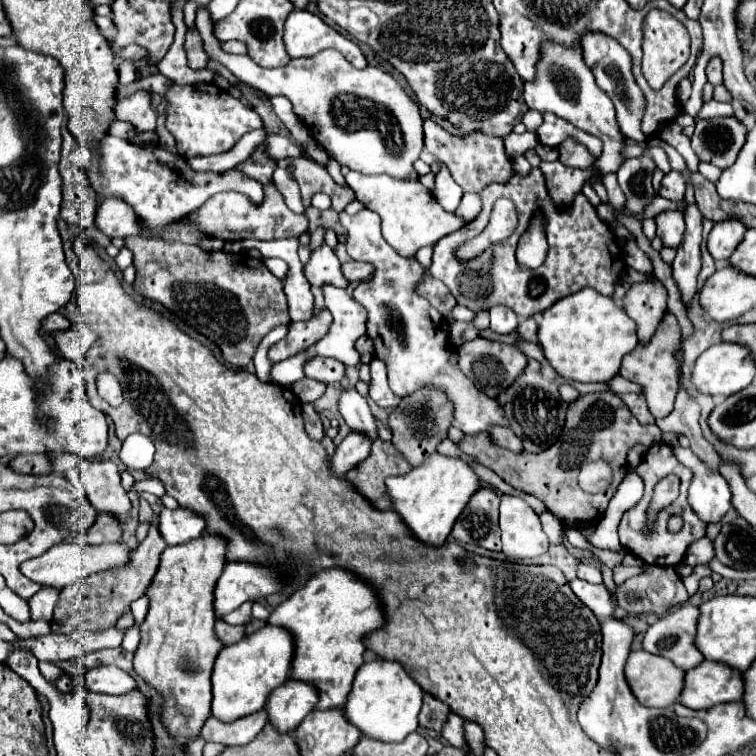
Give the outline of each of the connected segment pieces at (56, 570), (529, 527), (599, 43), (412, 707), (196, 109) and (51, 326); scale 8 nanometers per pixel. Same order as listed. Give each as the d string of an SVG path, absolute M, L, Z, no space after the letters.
M76 542L74 544L58 544L58 546L52 546L50 550L46 550L44 554L40 554L36 558L30 558L28 562L22 562L20 572L24 576L32 578L32 582L48 584L48 586L56 586L56 588L66 588L66 586L74 584L78 578L86 578L90 574L126 564L128 554L130 554L130 548L122 542L104 544L104 546L88 546L88 544L82 544L82 542L78 542L78 544Z
M510 494L502 496L500 530L502 552L508 558L538 558L550 548L538 514L522 498Z
M588 32L582 36L580 42L582 42L582 50L584 50L584 62L592 70L596 84L608 94L608 98L616 106L616 118L618 118L622 134L626 134L634 140L646 140L646 136L640 128L640 120L642 120L642 112L644 112L644 96L632 78L630 54L620 46L620 42L616 42L612 36L602 34L602 32Z
M376 658L364 662L352 682L352 690L344 704L346 720L356 726L362 736L380 740L386 744L402 742L408 734L418 728L418 712L422 706L422 688L404 672L398 662Z
M174 84L164 94L166 100L166 128L176 138L176 146L182 158L194 156L212 156L228 152L244 134L264 128L262 118L230 92L218 90L214 84L192 84L178 86Z
M60 312L50 314L50 316L44 320L44 324L42 324L42 330L44 330L44 332L50 332L50 330L66 330L66 328L70 328L70 320L68 320L66 316L62 316Z

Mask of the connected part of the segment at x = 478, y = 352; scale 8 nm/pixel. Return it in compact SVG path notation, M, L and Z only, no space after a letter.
M476 338L472 342L462 344L458 348L458 354L460 354L458 368L476 384L478 390L482 390L490 398L498 398L498 394L504 392L508 386L512 386L512 382L528 366L528 358L516 346L494 342L494 340L484 340L484 338Z

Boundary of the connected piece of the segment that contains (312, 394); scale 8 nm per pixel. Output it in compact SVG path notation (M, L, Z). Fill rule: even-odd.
M302 378L300 382L296 382L296 384L292 386L292 392L300 398L302 404L310 404L310 402L318 400L324 390L326 390L326 384L324 384L324 382L308 380L308 378Z

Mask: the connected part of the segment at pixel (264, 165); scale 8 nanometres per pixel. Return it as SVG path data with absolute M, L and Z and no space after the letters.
M264 142L244 160L240 166L236 166L240 172L244 172L248 178L254 178L260 184L272 184L272 172L278 168L278 160L272 158L266 152Z

